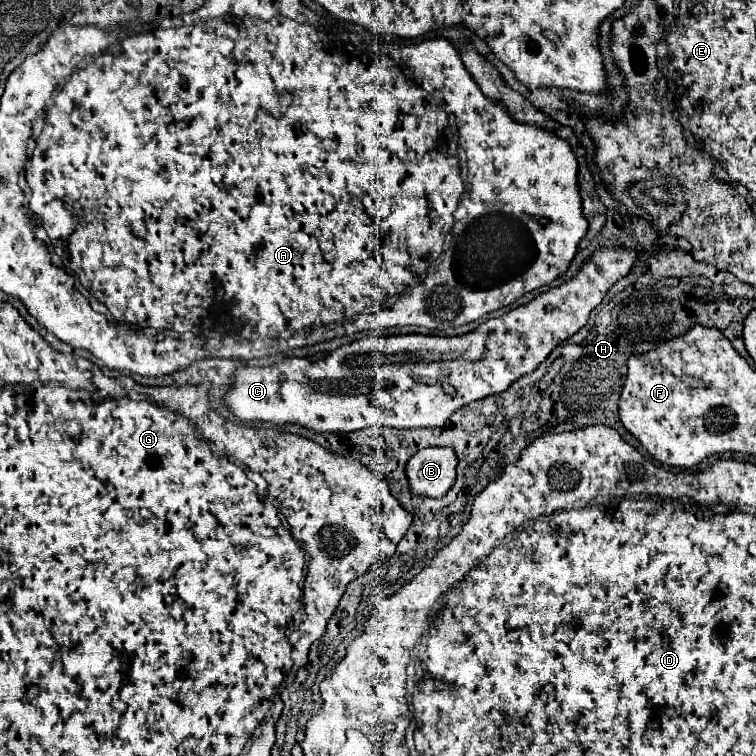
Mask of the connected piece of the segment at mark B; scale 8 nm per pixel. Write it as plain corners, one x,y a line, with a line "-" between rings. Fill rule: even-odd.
431,447
415,453
405,475
411,493
417,497
443,497
455,483
457,457
447,447

